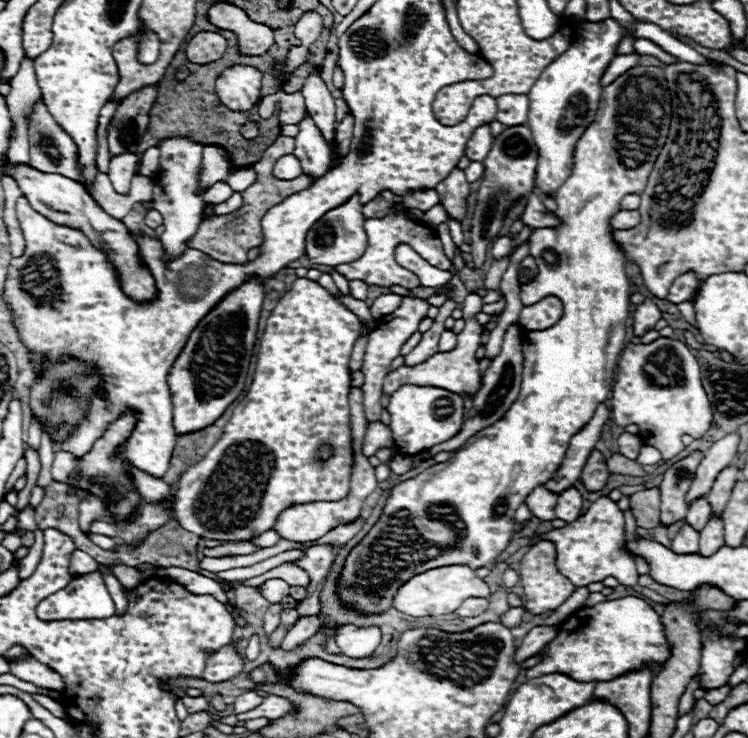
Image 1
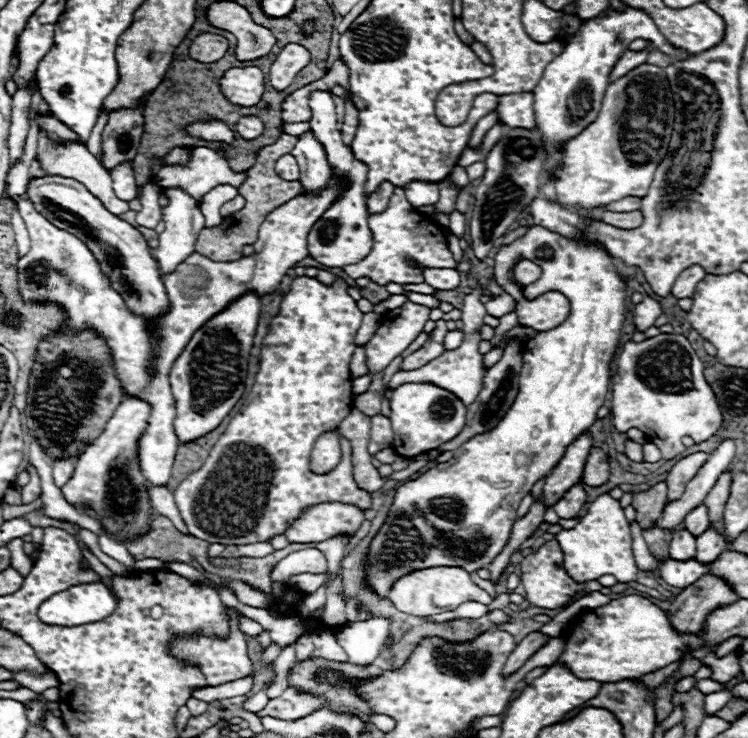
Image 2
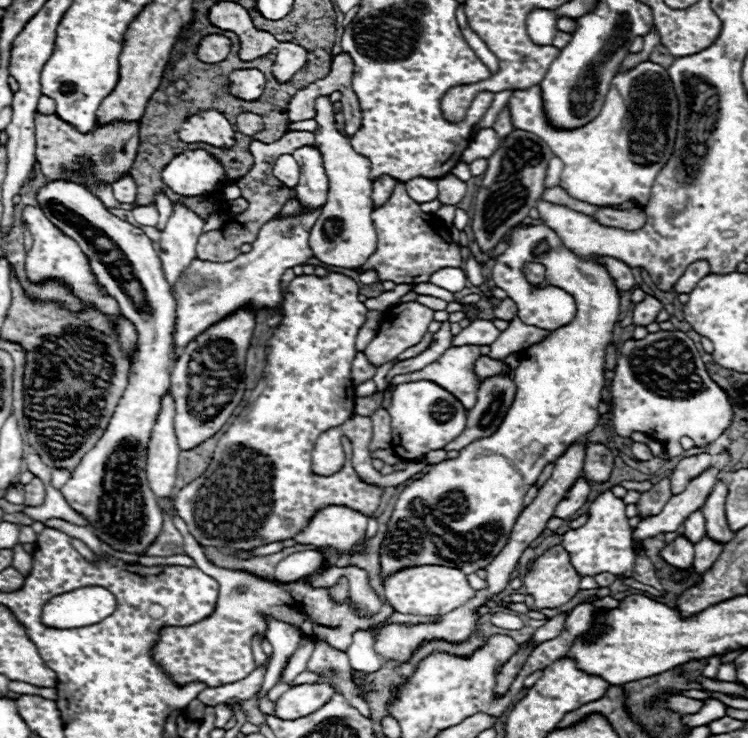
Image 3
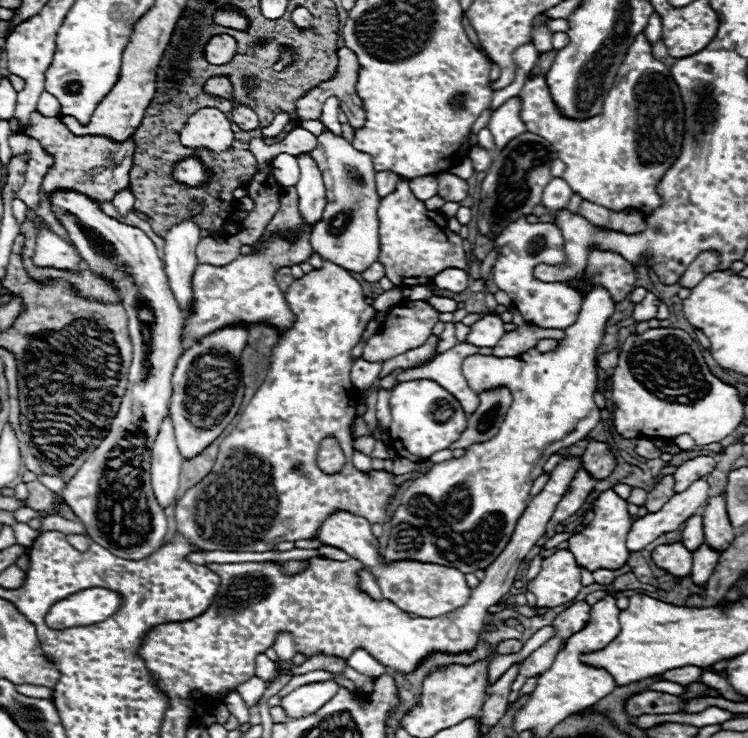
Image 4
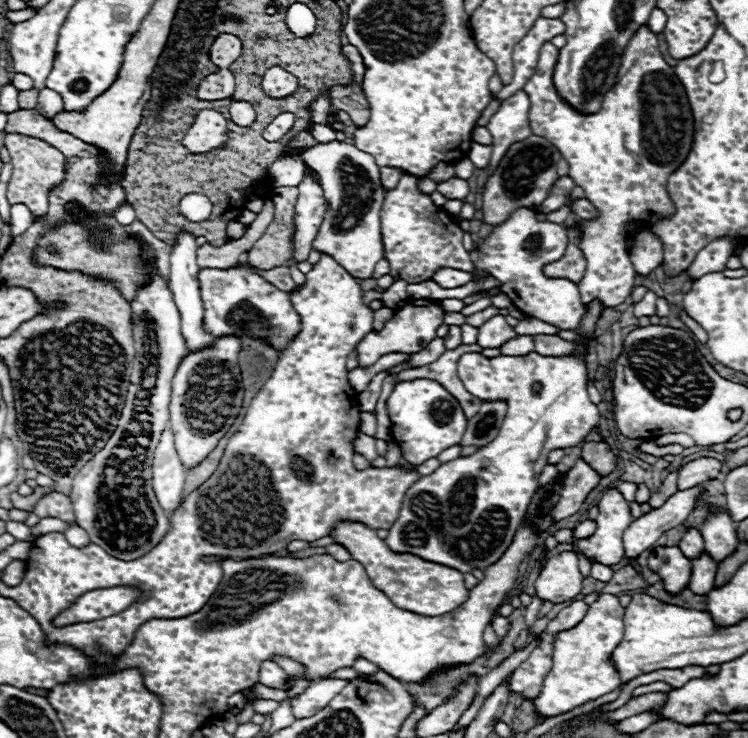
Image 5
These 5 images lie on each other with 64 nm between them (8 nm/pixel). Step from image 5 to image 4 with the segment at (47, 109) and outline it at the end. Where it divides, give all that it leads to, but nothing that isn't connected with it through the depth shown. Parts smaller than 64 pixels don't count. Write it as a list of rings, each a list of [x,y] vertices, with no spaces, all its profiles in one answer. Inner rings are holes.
[[[42,92],[42,96],[40,96],[40,102],[38,102],[38,108],[36,108],[40,114],[44,114],[44,116],[60,116],[60,102],[58,102],[58,98],[54,96],[54,94],[50,94],[50,92]]]

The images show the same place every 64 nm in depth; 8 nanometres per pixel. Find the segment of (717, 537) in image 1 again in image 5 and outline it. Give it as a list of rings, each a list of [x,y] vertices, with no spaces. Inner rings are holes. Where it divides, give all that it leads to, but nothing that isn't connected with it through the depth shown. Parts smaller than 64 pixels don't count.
[[[704,552],[698,560],[692,562],[692,578],[688,588],[694,594],[710,594],[714,590],[714,578],[716,578],[716,562]]]

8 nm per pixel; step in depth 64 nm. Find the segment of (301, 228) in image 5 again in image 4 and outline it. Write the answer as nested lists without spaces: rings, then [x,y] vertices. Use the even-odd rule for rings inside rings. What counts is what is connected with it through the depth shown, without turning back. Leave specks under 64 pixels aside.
[[[308,152],[298,154],[296,158],[300,164],[300,182],[296,184],[298,210],[300,210],[302,222],[314,228],[326,206],[326,188],[322,182],[322,172],[318,170],[318,166],[314,164]]]

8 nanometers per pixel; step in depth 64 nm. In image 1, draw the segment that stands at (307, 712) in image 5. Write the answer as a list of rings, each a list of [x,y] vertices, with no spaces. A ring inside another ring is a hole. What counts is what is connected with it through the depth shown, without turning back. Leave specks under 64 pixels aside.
[[[266,696],[264,702],[258,708],[254,708],[250,712],[244,712],[244,714],[238,714],[236,717],[240,722],[254,720],[254,718],[272,718],[272,720],[278,720],[278,718],[284,718],[286,714],[292,714],[292,712],[294,712],[294,704],[288,698]]]

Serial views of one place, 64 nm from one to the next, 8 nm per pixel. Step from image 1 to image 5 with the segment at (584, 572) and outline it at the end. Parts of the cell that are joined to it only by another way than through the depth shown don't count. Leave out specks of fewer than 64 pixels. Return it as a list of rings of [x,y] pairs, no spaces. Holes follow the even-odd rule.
[[[610,488],[600,504],[600,514],[596,518],[596,534],[590,538],[582,538],[574,544],[576,552],[584,552],[588,558],[596,558],[598,562],[604,562],[608,566],[620,562],[624,556],[624,546],[622,546],[622,534],[624,530],[632,524],[632,514],[630,506],[624,500],[624,496],[616,490]]]

